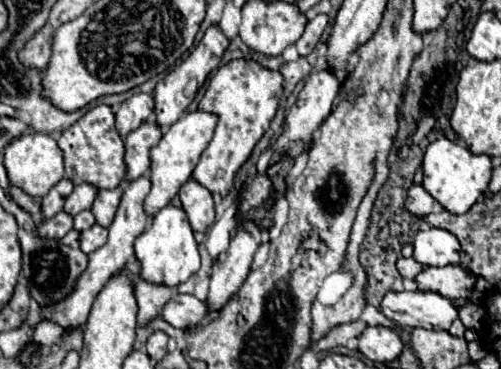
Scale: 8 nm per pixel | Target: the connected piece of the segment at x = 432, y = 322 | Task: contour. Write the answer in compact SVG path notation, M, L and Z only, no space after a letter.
M389 291L381 301L381 313L405 327L425 329L449 329L451 321L457 319L457 309L449 299L437 293L423 291Z

